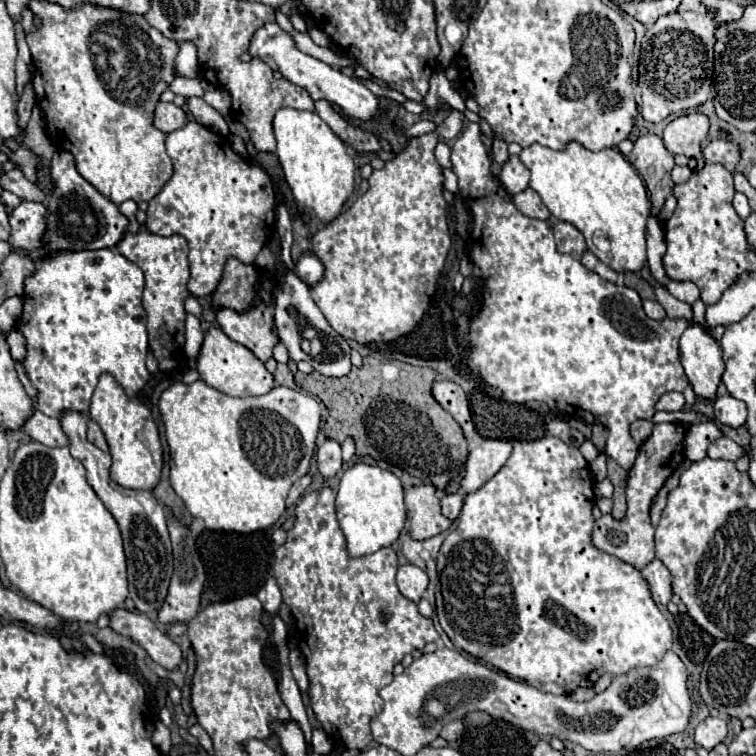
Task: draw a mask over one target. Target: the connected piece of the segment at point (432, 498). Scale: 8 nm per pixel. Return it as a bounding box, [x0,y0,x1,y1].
[406,482,450,540]

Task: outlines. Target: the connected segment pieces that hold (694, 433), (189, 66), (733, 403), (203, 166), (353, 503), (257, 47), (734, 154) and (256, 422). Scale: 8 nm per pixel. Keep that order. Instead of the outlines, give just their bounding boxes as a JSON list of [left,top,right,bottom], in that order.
[[684,422,722,462],[174,42,198,78],[714,396,746,428],[146,120,274,298],[336,464,406,556],[250,24,380,120],[704,138,740,172],[158,380,320,534]]

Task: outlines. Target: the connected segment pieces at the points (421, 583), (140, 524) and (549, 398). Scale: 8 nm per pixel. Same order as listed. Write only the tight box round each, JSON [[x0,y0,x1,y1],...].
[[396,564,428,602],[60,410,172,612],[450,124,690,470]]

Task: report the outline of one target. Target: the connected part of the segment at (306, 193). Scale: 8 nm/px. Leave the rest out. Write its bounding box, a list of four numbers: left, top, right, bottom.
[274,108,356,222]

